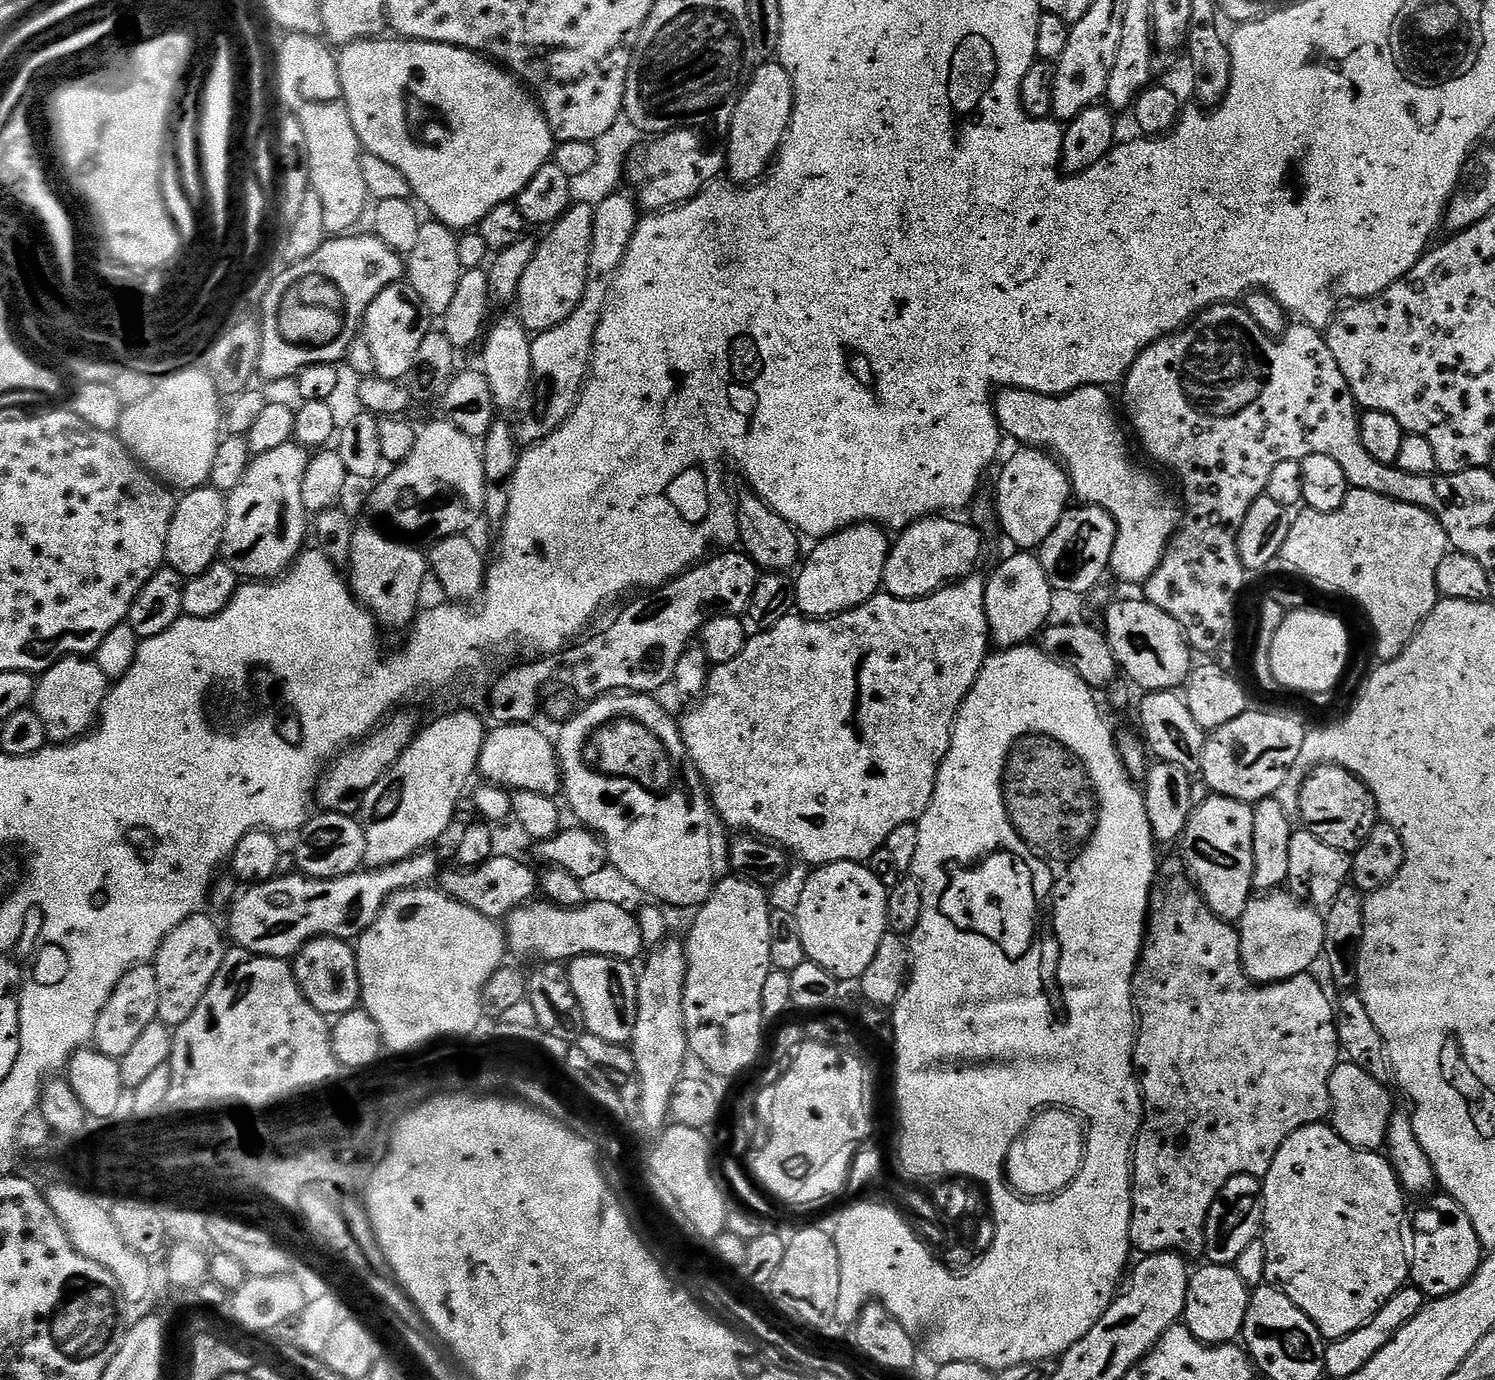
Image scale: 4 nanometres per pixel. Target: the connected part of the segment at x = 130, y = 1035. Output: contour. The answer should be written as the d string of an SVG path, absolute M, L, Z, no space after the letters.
M139 964L125 974L118 986L114 986L110 1002L106 1002L106 1006L102 1006L102 1014L98 1014L98 1022L92 1035L96 1051L119 1061L130 1051L134 1041L146 1030L146 1026L157 1023L157 1014L158 978L155 967L152 964Z

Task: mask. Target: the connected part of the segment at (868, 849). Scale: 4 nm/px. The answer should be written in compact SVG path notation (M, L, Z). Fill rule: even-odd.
M973 574L920 600L899 600L887 594L877 594L862 606L841 612L838 616L809 618L803 614L789 614L772 628L749 635L738 658L713 667L703 696L678 720L680 737L684 740L688 757L704 779L715 815L719 819L721 816L730 827L740 828L736 830L741 833L769 841L789 853L797 852L806 863L812 864L808 866L871 861L875 852L887 845L890 834L894 834L898 826L919 821L932 800L938 770L950 750L956 716L990 655L990 633L984 605L985 583L983 575Z

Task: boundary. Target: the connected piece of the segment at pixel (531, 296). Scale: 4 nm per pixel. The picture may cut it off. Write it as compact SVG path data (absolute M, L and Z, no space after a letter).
M576 202L547 229L548 237L537 243L536 253L530 266L526 266L526 274L522 274L522 282L514 301L515 315L530 334L539 334L558 326L558 322L566 322L566 318L574 314L578 302L582 302L593 226L593 205Z

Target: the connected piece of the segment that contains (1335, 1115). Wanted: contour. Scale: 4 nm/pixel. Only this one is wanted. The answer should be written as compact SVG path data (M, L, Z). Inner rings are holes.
M1351 1062L1337 1064L1334 1074L1330 1074L1330 1098L1332 1099L1330 1127L1347 1144L1361 1148L1363 1152L1383 1149L1388 1139L1388 1127L1394 1111L1388 1086L1385 1081L1374 1078L1366 1070L1362 1070L1362 1066Z

